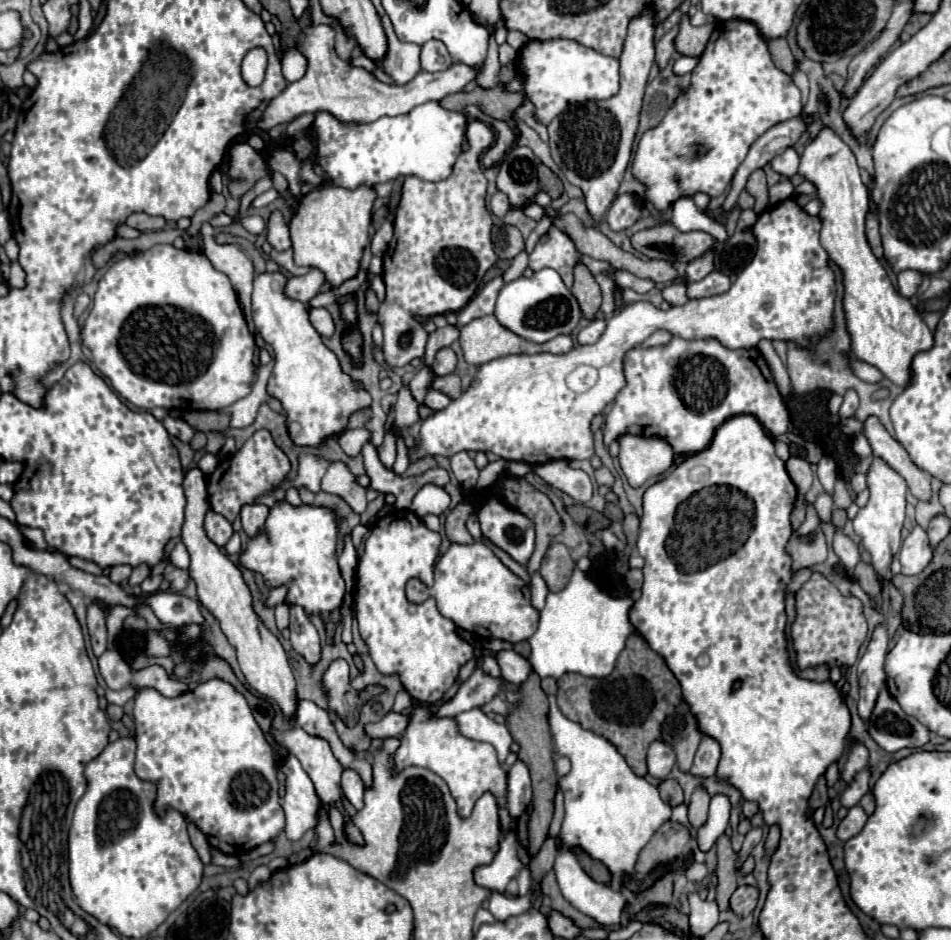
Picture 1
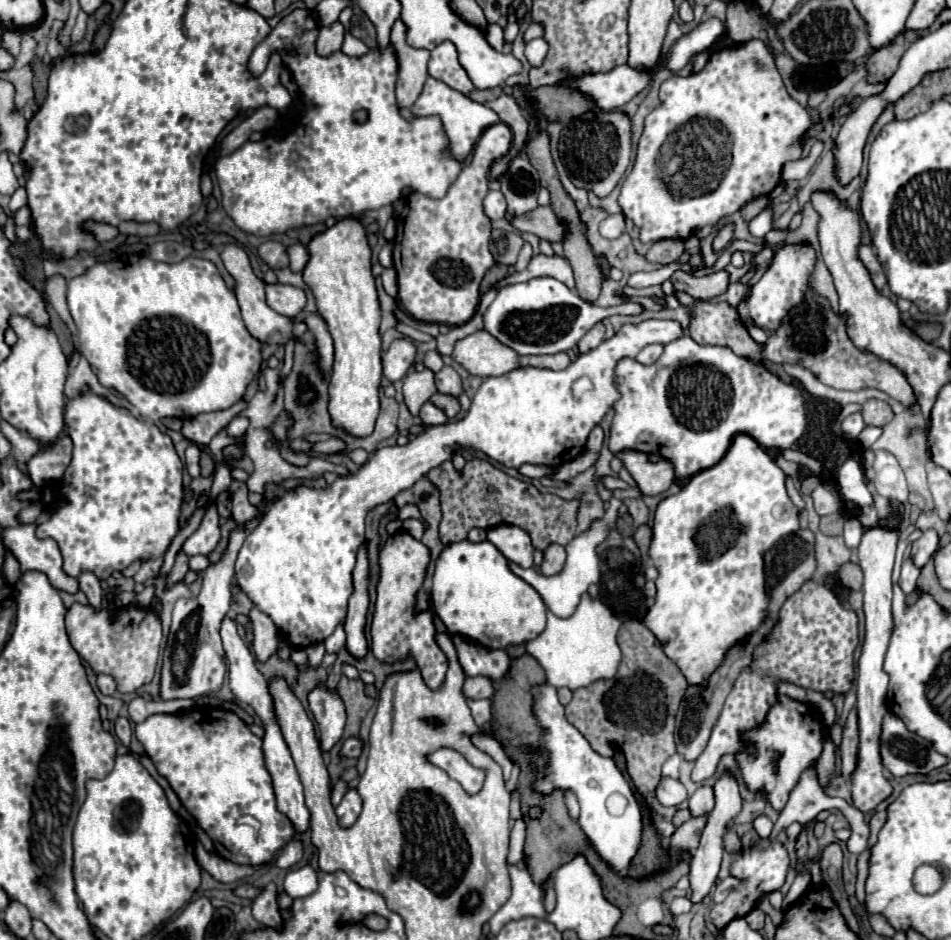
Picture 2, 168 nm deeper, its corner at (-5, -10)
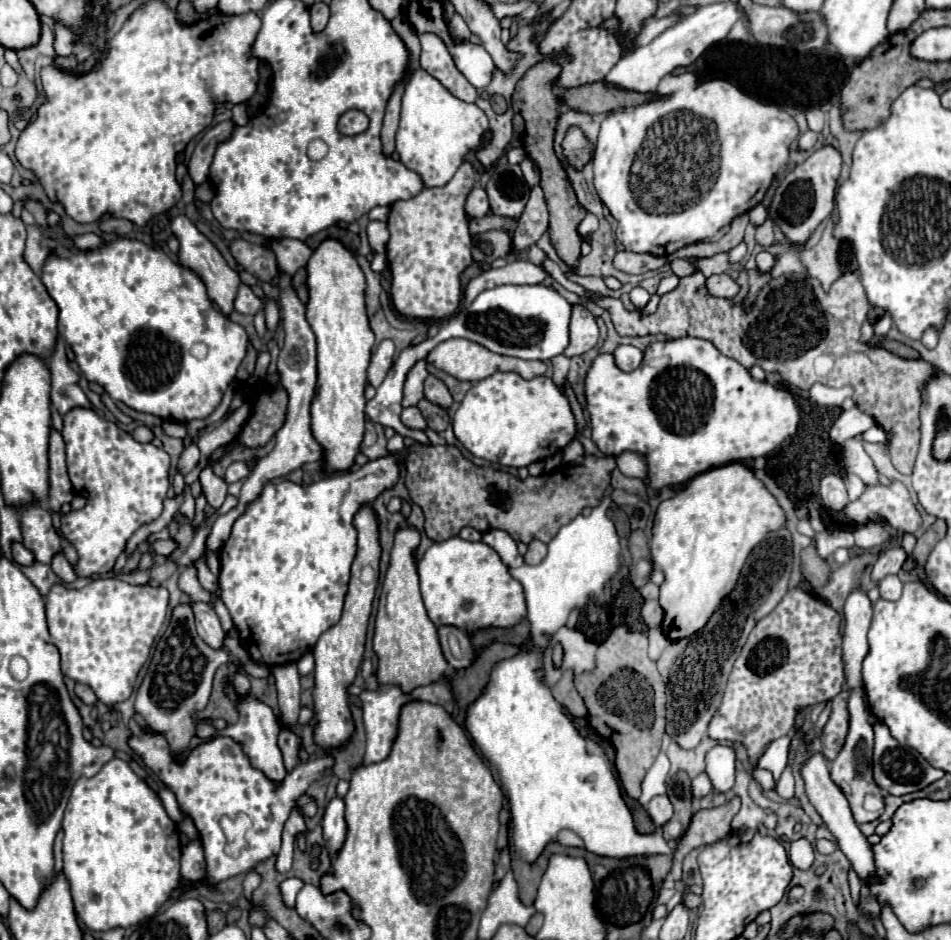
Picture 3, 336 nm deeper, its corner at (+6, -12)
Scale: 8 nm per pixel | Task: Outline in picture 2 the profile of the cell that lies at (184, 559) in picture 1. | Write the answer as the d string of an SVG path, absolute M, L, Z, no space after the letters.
M180 552L178 554L178 558L176 558L176 564L174 564L174 568L172 568L172 572L170 572L170 580L168 580L168 586L174 586L176 582L180 582L184 576L186 576L186 572L188 572L188 564L186 564L186 554L184 552Z

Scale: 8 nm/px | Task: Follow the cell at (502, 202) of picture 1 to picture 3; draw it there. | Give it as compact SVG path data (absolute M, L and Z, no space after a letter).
M475 186L469 196L467 196L467 204L465 204L467 216L469 218L483 218L489 214L489 200L487 200L487 192L479 186Z

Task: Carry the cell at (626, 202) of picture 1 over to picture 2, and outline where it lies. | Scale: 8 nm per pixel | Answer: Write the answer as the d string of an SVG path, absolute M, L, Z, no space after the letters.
M612 214L600 222L600 234L604 238L618 238L624 232L624 214Z

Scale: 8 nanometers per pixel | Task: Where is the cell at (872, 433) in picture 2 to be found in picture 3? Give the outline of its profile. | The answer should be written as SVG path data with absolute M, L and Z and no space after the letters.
M875 424L875 426L869 428L867 432L863 432L861 438L863 438L865 442L875 442L875 444L879 444L879 442L885 442L885 430Z

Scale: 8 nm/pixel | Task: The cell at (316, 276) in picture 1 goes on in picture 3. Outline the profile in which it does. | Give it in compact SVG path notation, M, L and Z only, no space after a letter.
M247 284L239 286L239 294L237 294L237 300L235 300L235 310L237 312L241 312L241 314L257 314L257 312L265 310L265 304L267 304L267 300L257 298Z

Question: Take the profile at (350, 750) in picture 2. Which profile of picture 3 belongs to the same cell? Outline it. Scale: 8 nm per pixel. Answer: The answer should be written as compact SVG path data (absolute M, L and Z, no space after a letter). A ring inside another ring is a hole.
M135 720L129 722L129 728L131 728L131 736L129 736L131 750L177 796L179 808L193 820L195 828L199 830L199 838L207 862L207 878L213 884L229 880L237 874L247 874L259 862L265 862L271 856L275 856L281 848L283 824L287 822L297 796L301 796L311 782L323 778L323 774L331 770L335 764L331 752L317 750L307 762L295 768L297 774L289 774L283 780L283 784L277 788L273 782L265 778L263 772L251 766L247 754L243 752L243 744L235 742L229 736L217 736L209 742L201 742L185 756L185 760L181 760L169 748L169 742L161 732L141 728ZM239 812L247 814L253 820L253 826L247 830L247 840L245 840L247 848L241 850L241 854L235 858L229 852L225 852L227 840L219 828L219 818L237 816Z

